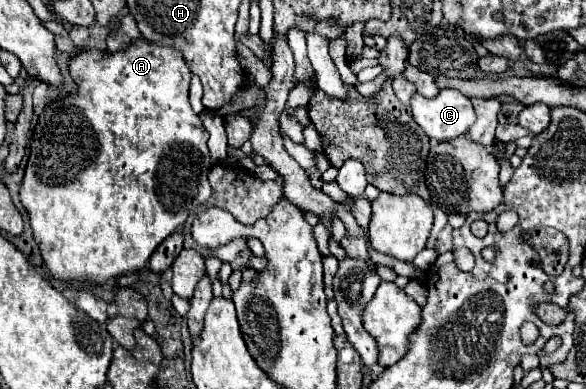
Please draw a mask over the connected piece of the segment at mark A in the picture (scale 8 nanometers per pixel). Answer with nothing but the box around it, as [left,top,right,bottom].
[20,40,212,286]

